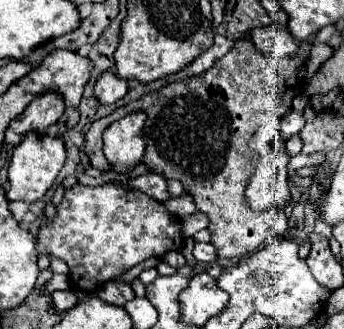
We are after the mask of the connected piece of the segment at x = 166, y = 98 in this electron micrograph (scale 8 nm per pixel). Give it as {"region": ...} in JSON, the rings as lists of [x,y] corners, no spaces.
{"region":[[[250,39],[236,41],[234,49],[220,57],[206,73],[168,83],[158,91],[146,93],[138,101],[130,101],[128,105],[116,109],[114,113],[94,121],[86,133],[84,153],[90,157],[92,167],[106,171],[106,157],[102,153],[102,133],[104,129],[114,123],[116,119],[142,111],[148,115],[144,123],[144,141],[146,141],[146,155],[144,163],[152,167],[152,171],[164,175],[166,179],[178,179],[184,185],[184,191],[194,197],[198,211],[206,213],[210,219],[208,229],[212,231],[212,243],[218,249],[220,257],[236,257],[254,253],[264,243],[280,237],[288,229],[288,215],[284,209],[266,209],[264,213],[254,213],[250,205],[246,205],[246,181],[252,177],[252,163],[248,151],[248,139],[256,129],[280,129],[280,119],[292,107],[292,97],[304,91],[302,81],[298,79],[298,69],[302,59],[298,57],[266,57],[258,53]]]}

